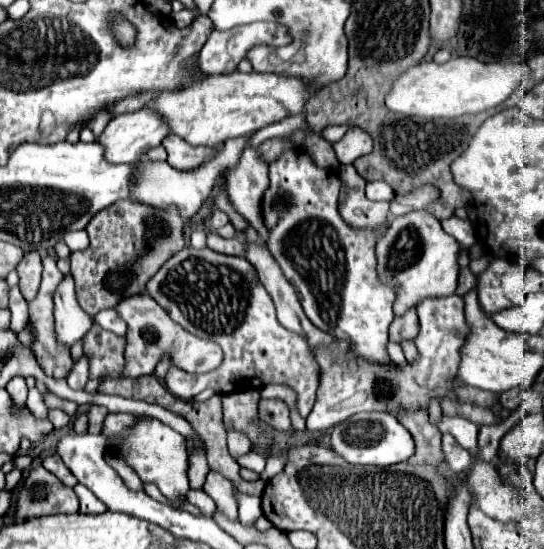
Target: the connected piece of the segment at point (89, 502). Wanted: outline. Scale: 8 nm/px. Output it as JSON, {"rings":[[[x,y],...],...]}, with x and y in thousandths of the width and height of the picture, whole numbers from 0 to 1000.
{"rings":[[[142,882],[134,893],[138,893],[138,900],[142,900],[145,914],[149,914],[149,925],[145,925],[149,936],[189,936],[197,929],[197,922],[153,882]]]}

